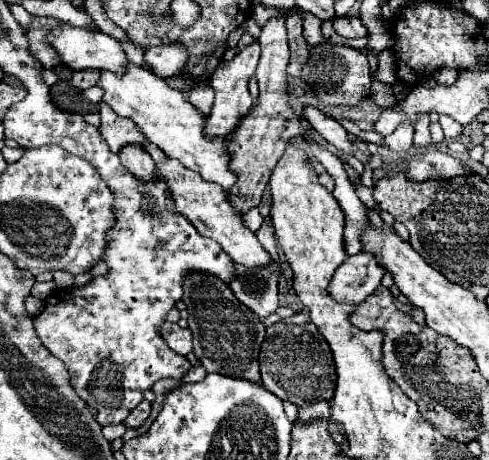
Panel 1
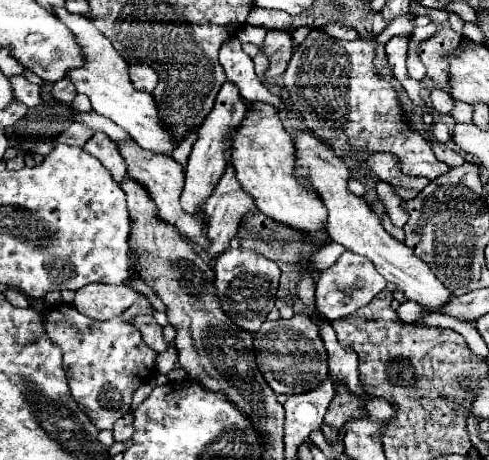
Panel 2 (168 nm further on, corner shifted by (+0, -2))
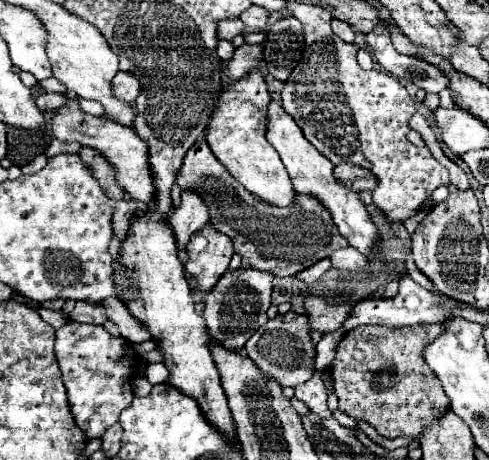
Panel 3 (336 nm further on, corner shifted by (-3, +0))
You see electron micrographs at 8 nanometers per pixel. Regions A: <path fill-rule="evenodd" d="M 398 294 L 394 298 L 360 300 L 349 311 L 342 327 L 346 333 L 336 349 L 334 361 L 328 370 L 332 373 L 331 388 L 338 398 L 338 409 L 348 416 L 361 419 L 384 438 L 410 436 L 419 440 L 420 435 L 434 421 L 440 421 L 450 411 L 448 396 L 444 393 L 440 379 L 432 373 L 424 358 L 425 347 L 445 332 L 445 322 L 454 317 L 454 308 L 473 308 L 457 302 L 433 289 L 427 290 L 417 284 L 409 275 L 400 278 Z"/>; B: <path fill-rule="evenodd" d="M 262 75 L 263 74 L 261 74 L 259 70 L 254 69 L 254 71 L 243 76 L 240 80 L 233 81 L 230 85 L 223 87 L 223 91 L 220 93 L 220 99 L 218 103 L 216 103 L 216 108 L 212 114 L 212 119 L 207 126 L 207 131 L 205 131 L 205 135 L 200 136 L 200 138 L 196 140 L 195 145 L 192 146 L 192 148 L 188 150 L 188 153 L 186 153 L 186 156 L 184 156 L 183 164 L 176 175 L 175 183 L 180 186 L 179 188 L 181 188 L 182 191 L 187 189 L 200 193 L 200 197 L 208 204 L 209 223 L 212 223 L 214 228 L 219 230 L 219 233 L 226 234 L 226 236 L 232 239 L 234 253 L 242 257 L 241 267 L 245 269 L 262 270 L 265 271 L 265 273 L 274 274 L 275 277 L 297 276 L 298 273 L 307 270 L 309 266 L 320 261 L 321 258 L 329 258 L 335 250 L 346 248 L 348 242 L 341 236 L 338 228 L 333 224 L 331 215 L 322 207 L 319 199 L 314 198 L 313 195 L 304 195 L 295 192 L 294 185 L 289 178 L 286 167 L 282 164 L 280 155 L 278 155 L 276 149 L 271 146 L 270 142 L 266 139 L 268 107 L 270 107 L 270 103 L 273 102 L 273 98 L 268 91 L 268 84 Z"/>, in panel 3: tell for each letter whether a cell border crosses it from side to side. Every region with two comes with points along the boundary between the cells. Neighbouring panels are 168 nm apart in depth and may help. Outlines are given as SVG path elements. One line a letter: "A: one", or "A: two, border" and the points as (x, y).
A: two, border (444, 325), (440, 323), (408, 326), (362, 324), (346, 331)
B: two, border (205, 135), (207, 145), (215, 158), (251, 193), (282, 207), (291, 204), (297, 193)

